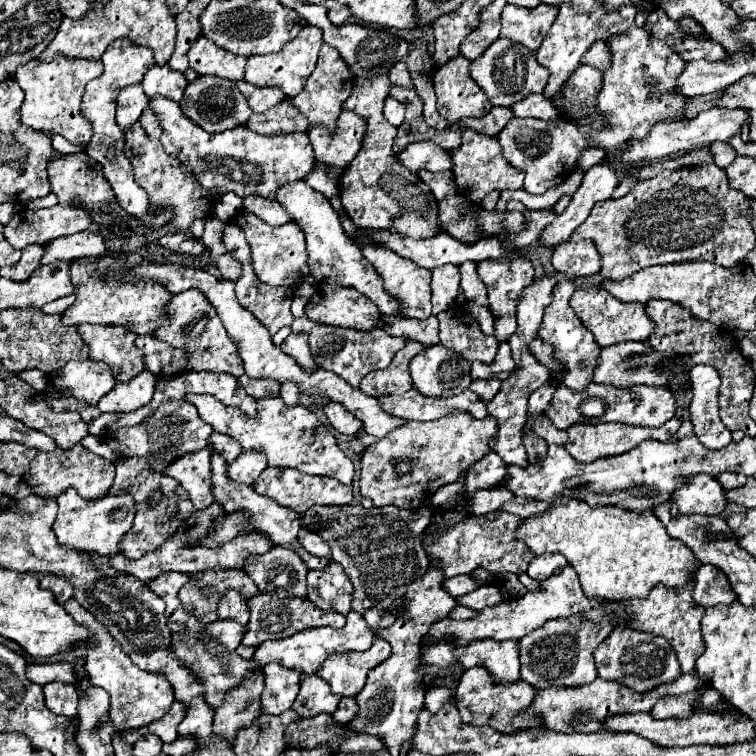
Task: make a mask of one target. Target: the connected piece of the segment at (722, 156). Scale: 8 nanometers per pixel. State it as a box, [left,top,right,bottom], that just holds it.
[710,144,736,170]

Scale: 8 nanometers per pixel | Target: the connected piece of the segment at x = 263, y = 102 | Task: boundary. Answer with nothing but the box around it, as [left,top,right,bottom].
[238,80,286,112]

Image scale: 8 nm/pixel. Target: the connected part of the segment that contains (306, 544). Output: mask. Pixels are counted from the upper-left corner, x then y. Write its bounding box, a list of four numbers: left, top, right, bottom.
[298,526,330,558]

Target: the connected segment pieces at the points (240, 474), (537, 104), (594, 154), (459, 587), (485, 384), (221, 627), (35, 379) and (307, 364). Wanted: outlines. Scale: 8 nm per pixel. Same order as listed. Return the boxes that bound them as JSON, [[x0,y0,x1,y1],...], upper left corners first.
[[228,452,266,484],[512,94,560,120],[578,148,608,172],[442,574,476,598],[470,378,500,404],[206,620,246,652],[18,370,48,392],[282,332,319,372]]

